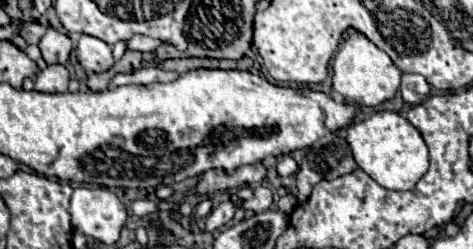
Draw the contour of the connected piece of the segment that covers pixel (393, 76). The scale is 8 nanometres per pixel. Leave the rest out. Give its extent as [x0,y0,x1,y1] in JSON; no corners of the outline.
[333,33,401,107]

